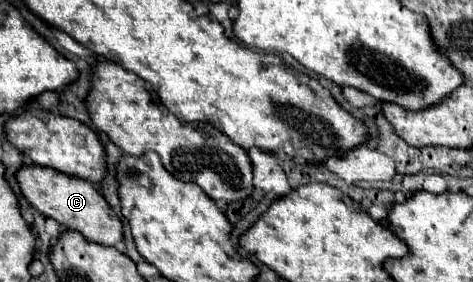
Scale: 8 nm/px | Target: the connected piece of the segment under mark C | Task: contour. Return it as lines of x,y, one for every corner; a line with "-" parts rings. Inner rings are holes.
24,165
18,171
16,179
22,187
24,197
30,201
30,205
36,207
46,217
52,217
58,223
62,223
66,229
80,231
86,239
100,243
100,245
116,245
122,241
124,237
122,219
110,209
102,193
90,181
64,175
60,171
40,167
40,165

